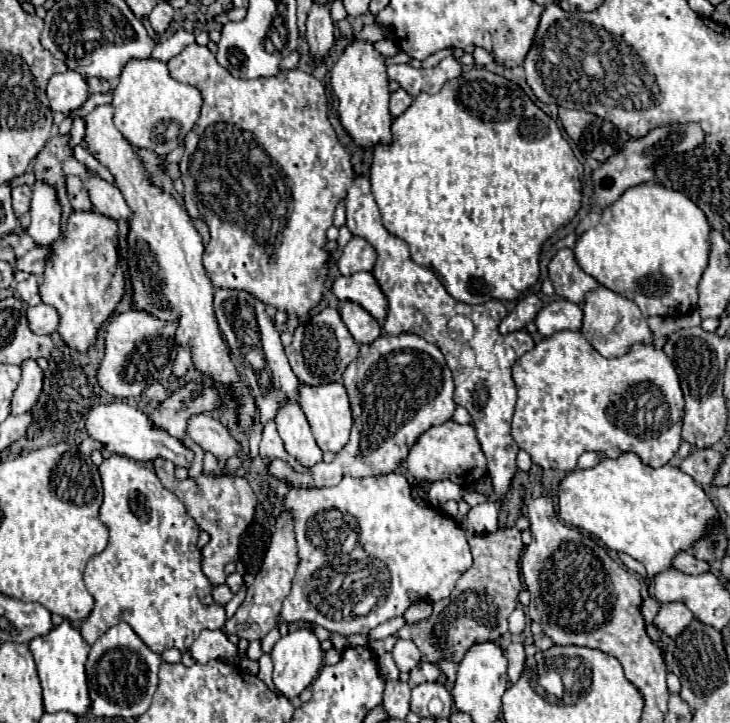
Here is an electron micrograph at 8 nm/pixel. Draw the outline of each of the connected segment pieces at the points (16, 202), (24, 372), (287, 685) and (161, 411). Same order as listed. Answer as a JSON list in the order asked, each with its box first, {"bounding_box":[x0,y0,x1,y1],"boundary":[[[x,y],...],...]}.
[{"bounding_box":[11,185,33,217],"boundary":[[[21,185],[21,187],[15,187],[11,191],[11,195],[13,195],[13,211],[17,213],[17,217],[21,217],[23,213],[29,211],[29,203],[31,203],[33,193],[29,193],[27,185]]]},{"bounding_box":[11,359,43,415],"boundary":[[[27,359],[21,363],[21,381],[13,393],[11,399],[11,415],[27,413],[33,407],[33,401],[37,401],[43,385],[43,371],[33,359]]]},{"bounding_box":[271,629,323,699],"boundary":[[[307,629],[289,631],[285,637],[281,637],[271,651],[271,659],[273,659],[273,683],[287,699],[299,697],[299,693],[315,681],[319,669],[323,667],[321,645],[317,637]]]},{"bounding_box":[149,383,221,439],"boundary":[[[187,383],[177,393],[171,393],[163,403],[149,411],[149,419],[157,429],[167,431],[171,437],[183,439],[187,417],[217,409],[221,405],[219,391],[201,383]]]}]

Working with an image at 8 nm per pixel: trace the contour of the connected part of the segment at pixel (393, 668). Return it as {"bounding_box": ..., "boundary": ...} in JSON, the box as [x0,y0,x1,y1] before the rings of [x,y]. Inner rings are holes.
{"bounding_box":[379,653,399,681],"boundary":[[[385,653],[379,657],[379,673],[383,679],[389,679],[389,681],[397,681],[399,679],[399,669],[391,657],[391,653]]]}

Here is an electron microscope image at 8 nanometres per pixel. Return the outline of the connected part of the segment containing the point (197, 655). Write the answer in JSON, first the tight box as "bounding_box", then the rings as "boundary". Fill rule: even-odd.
{"bounding_box":[185,631,237,663],"boundary":[[[201,631],[199,637],[193,641],[193,645],[189,649],[185,649],[191,653],[191,657],[197,663],[207,663],[211,659],[229,659],[237,653],[237,645],[233,645],[225,633],[221,631]]]}

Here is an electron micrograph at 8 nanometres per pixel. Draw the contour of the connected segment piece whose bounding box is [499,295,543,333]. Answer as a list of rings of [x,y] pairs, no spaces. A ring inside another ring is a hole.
[[[525,295],[525,297],[515,305],[515,309],[501,321],[499,331],[501,331],[501,333],[511,333],[511,331],[523,329],[529,321],[535,319],[535,315],[539,313],[541,307],[543,307],[543,303],[541,303],[541,299],[539,299],[537,295]]]

